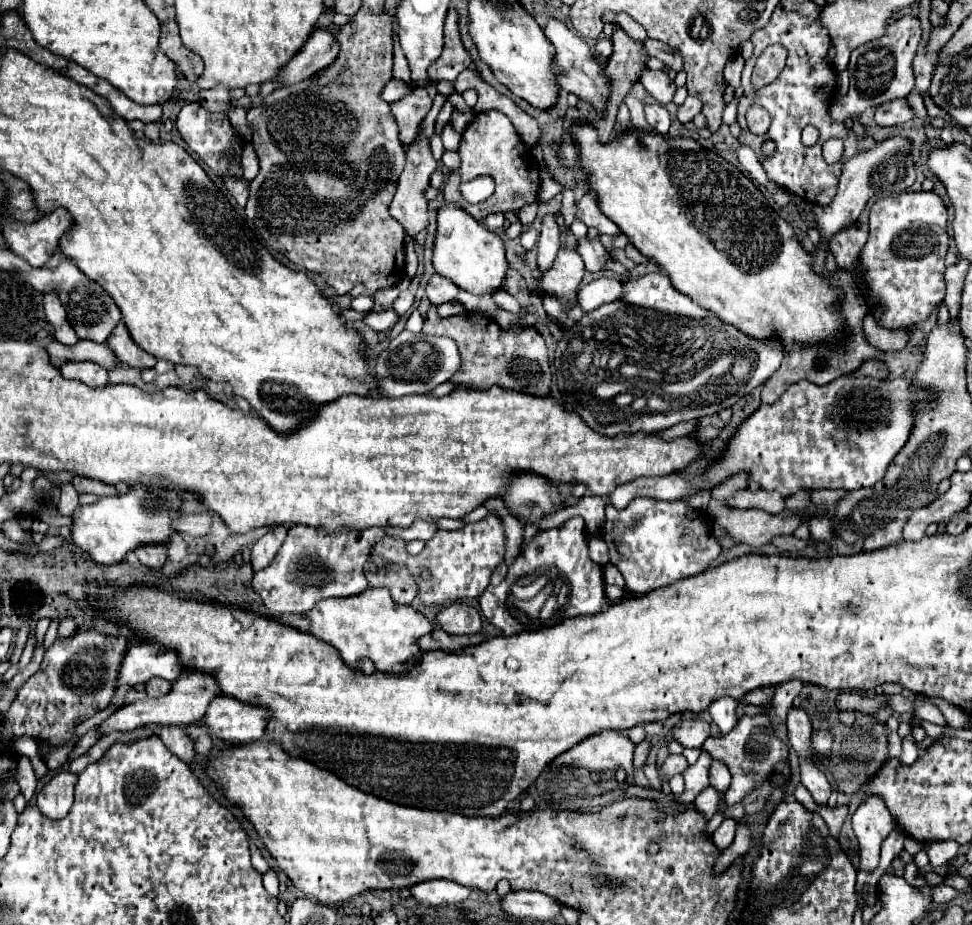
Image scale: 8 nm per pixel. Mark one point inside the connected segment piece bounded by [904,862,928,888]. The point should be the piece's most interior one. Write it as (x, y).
(912, 877)

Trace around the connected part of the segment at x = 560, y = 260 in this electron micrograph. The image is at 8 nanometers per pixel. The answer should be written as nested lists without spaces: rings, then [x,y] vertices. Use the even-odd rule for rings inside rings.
[[[558,250],[554,264],[542,274],[542,292],[554,294],[560,302],[566,318],[576,324],[586,312],[578,304],[578,286],[584,276],[584,262],[580,254],[570,250]]]

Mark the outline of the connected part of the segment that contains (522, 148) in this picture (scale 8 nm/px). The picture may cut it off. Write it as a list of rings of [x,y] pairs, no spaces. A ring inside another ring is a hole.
[[[488,110],[488,112],[476,114],[472,118],[472,122],[466,126],[466,130],[462,132],[458,154],[460,154],[460,166],[456,170],[448,172],[446,182],[444,182],[444,198],[448,202],[456,202],[458,206],[462,206],[476,220],[482,220],[484,216],[494,214],[494,212],[516,212],[524,204],[536,202],[538,184],[540,184],[538,182],[538,164],[532,160],[528,146],[522,142],[522,138],[514,130],[514,126],[506,114],[502,114],[498,110]],[[482,174],[488,174],[494,178],[496,190],[488,200],[484,200],[480,204],[470,204],[460,194],[460,184],[466,180],[472,180],[476,176],[482,176]]]

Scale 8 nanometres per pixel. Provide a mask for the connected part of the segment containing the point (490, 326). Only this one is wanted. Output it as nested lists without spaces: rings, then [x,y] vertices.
[[[432,306],[422,332],[428,336],[448,336],[456,342],[460,350],[460,368],[450,378],[456,386],[464,386],[468,390],[488,390],[490,386],[498,384],[504,390],[524,392],[536,398],[550,398],[552,372],[546,342],[534,326],[504,330],[496,320],[468,310],[450,318],[440,318],[436,314],[436,306]]]

